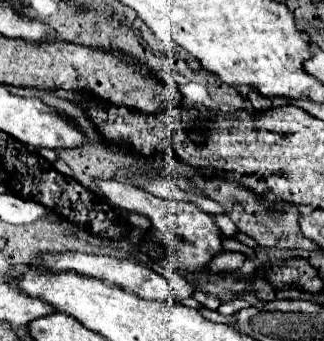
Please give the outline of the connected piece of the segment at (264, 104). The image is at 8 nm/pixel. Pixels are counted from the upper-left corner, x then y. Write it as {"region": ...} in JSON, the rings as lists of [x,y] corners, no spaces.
{"region":[[[254,89],[250,90],[248,99],[250,100],[255,111],[267,111],[272,108],[271,99],[260,95]]]}

